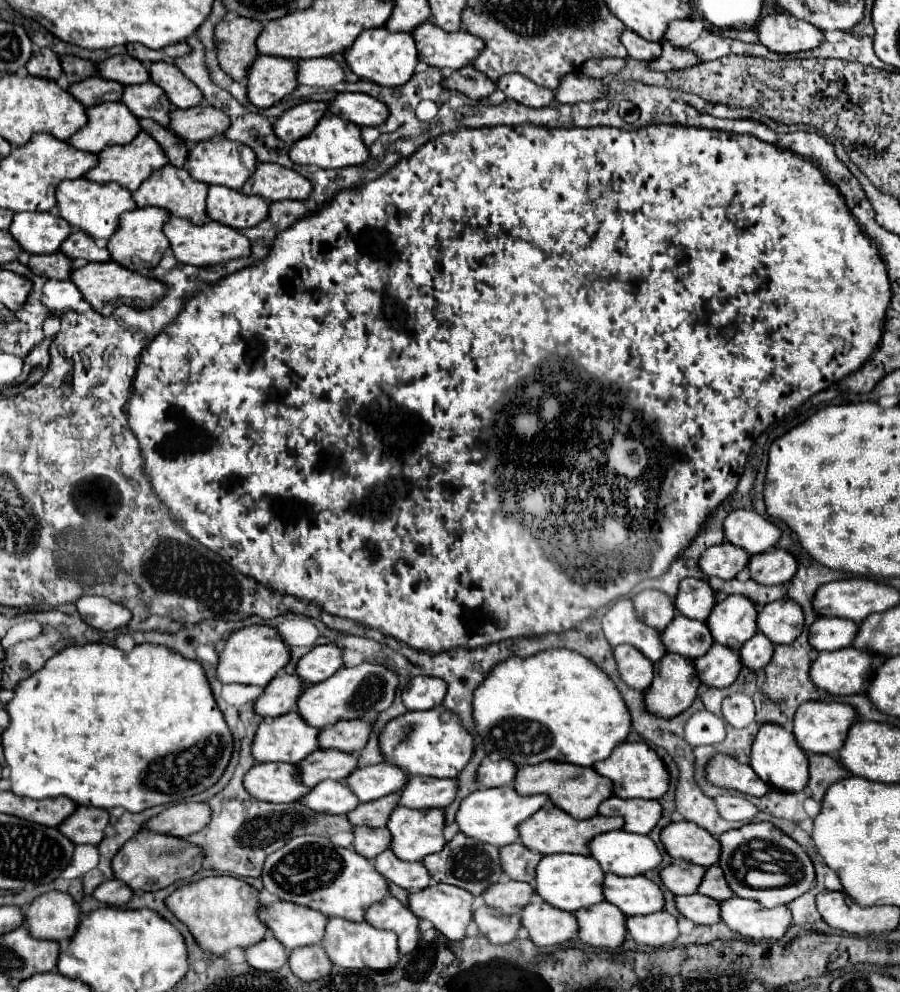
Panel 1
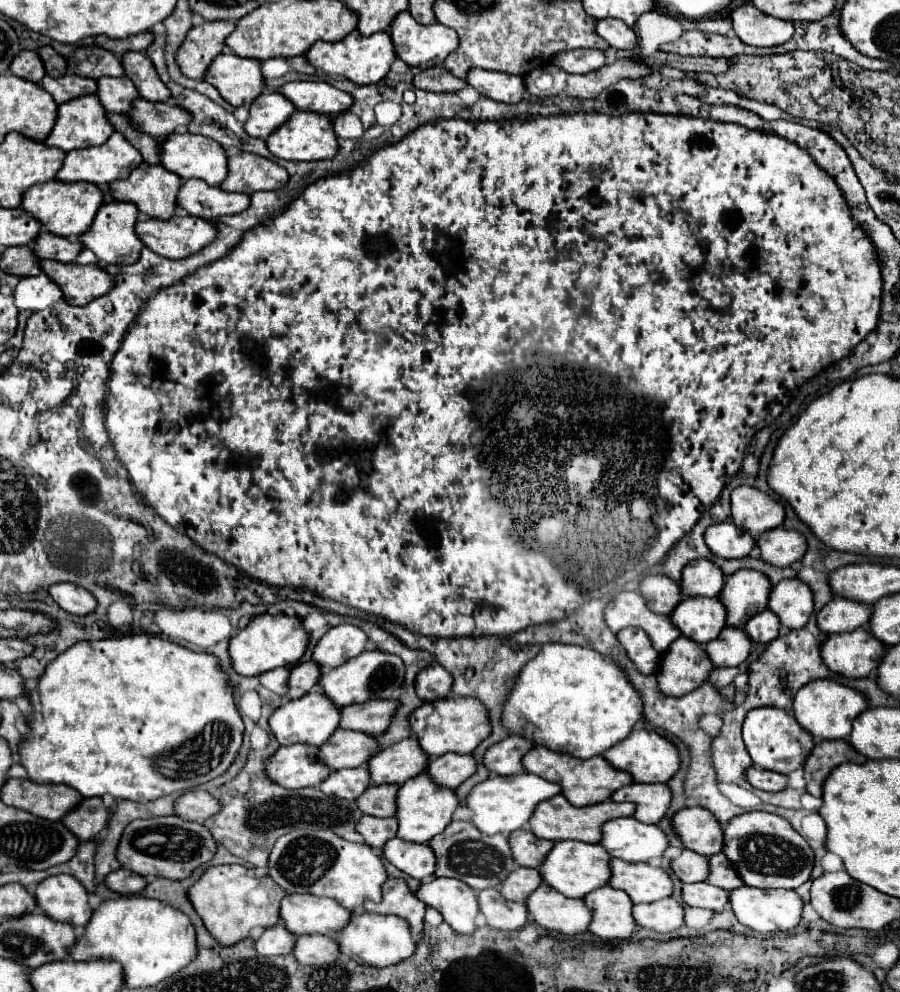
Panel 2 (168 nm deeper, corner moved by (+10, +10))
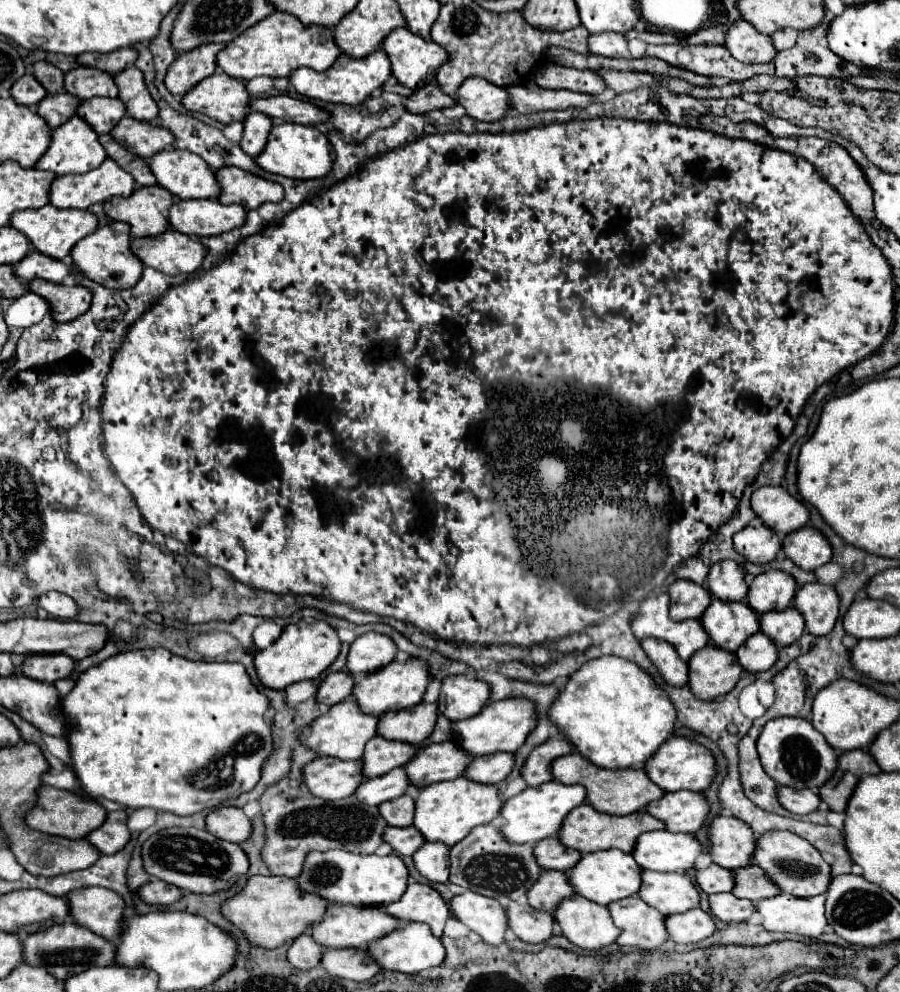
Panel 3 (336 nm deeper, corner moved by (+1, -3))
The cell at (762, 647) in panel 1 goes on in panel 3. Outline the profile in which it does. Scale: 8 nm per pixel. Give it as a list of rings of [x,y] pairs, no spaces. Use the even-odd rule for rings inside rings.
[[[795,607],[785,611],[767,611],[761,615],[761,631],[777,645],[791,645],[805,631],[805,619]]]

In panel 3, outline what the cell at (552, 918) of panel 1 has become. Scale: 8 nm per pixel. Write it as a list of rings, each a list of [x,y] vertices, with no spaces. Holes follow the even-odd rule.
[[[581,895],[561,901],[555,917],[563,935],[581,949],[601,949],[621,935],[621,929],[615,927],[609,909],[591,903],[589,899],[581,899]]]

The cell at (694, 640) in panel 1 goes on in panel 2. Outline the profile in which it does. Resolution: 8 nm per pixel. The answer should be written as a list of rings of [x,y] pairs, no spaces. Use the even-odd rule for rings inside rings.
[[[684,598],[668,616],[682,636],[706,644],[724,628],[724,606],[718,598]]]

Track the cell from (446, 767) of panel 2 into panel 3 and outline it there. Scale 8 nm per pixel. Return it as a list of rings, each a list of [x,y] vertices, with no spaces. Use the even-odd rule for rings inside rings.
[[[493,753],[493,755],[483,755],[483,757],[475,757],[471,761],[471,765],[465,771],[465,777],[469,777],[471,781],[477,783],[489,783],[489,785],[497,785],[499,781],[503,781],[511,769],[515,767],[515,753]]]

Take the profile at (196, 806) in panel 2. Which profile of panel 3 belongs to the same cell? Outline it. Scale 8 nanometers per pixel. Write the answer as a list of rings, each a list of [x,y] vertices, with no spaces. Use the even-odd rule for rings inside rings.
[[[217,807],[207,815],[207,831],[231,843],[243,843],[251,837],[251,819],[239,807]]]

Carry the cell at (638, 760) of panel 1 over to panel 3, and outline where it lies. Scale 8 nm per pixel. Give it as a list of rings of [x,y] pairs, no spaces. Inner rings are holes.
[[[671,737],[669,741],[665,741],[659,747],[659,751],[645,763],[645,771],[647,771],[649,779],[653,783],[657,783],[663,791],[681,791],[681,789],[689,789],[689,787],[691,787],[689,791],[705,791],[717,773],[713,753],[707,747],[703,747],[697,741],[691,741],[687,737]]]

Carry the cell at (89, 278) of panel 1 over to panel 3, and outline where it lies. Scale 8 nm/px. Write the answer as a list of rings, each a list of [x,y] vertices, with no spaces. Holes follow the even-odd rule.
[[[33,279],[27,283],[27,287],[35,295],[49,299],[49,305],[53,307],[51,317],[59,323],[75,319],[77,315],[85,313],[91,305],[91,291],[87,287],[81,287],[81,285],[65,287],[65,285],[49,283],[43,279]]]

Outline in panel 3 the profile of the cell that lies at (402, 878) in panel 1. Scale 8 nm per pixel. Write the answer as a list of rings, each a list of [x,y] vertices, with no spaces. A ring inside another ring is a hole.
[[[425,843],[413,861],[423,877],[439,883],[449,879],[449,847],[445,843]]]

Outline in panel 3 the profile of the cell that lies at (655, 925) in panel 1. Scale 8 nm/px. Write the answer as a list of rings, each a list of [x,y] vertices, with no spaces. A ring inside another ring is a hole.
[[[689,909],[679,915],[669,915],[665,923],[669,939],[673,939],[675,943],[699,943],[715,931],[713,917],[701,909]]]

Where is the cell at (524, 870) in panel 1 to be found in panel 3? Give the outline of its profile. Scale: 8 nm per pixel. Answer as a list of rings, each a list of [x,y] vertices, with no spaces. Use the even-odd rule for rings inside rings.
[[[549,837],[535,845],[535,857],[543,869],[569,871],[581,859],[581,853],[571,847],[565,847],[563,843],[559,843],[557,837]]]

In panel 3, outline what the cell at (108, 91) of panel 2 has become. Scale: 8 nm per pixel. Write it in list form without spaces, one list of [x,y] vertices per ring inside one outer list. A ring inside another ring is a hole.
[[[93,97],[77,109],[77,115],[85,119],[99,135],[111,131],[115,123],[125,115],[125,105],[119,99],[107,99],[107,97]]]

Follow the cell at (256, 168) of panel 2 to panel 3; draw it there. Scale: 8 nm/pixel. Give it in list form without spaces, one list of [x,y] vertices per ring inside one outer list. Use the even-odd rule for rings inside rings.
[[[221,167],[215,177],[221,187],[217,201],[221,201],[223,205],[237,203],[249,211],[253,207],[259,207],[261,203],[283,199],[283,187],[279,183],[255,177],[237,167]]]

